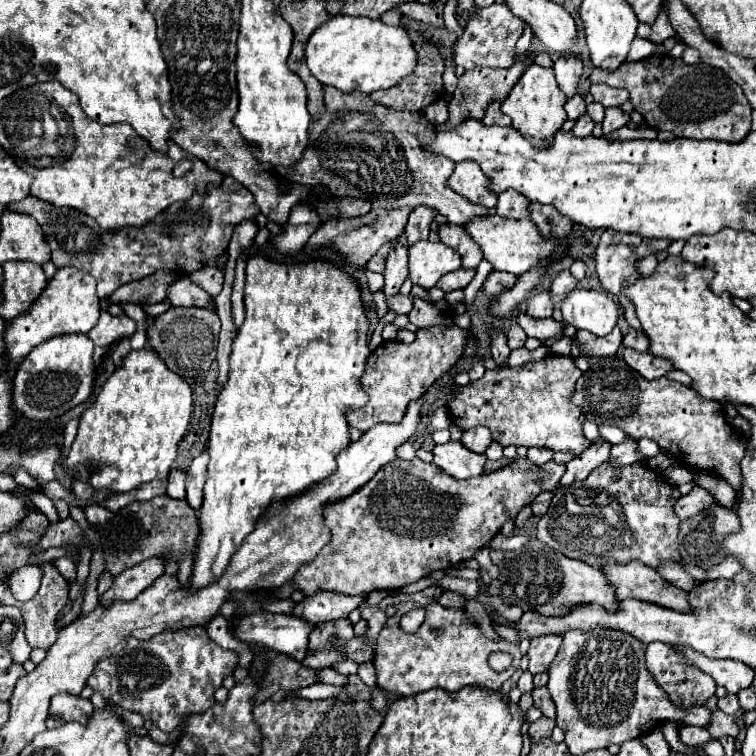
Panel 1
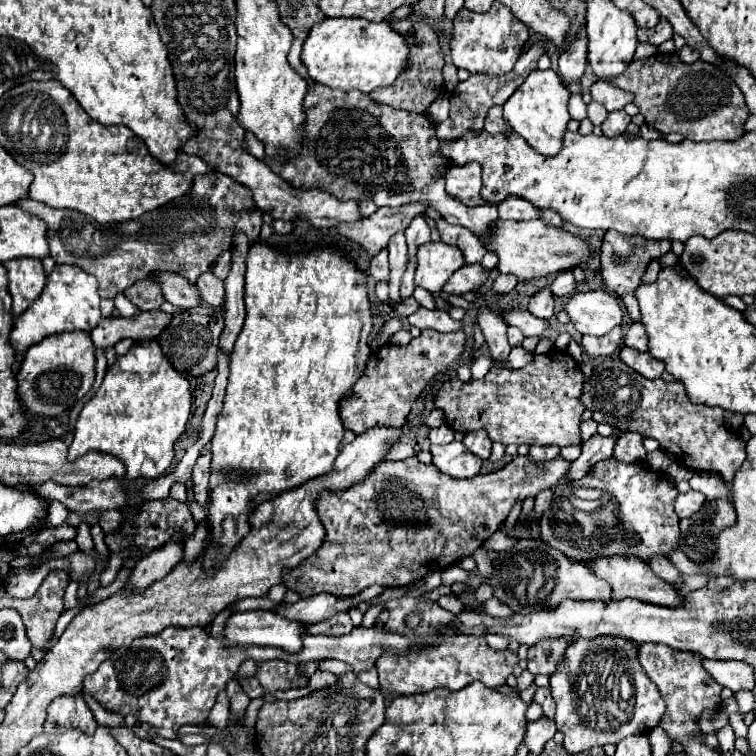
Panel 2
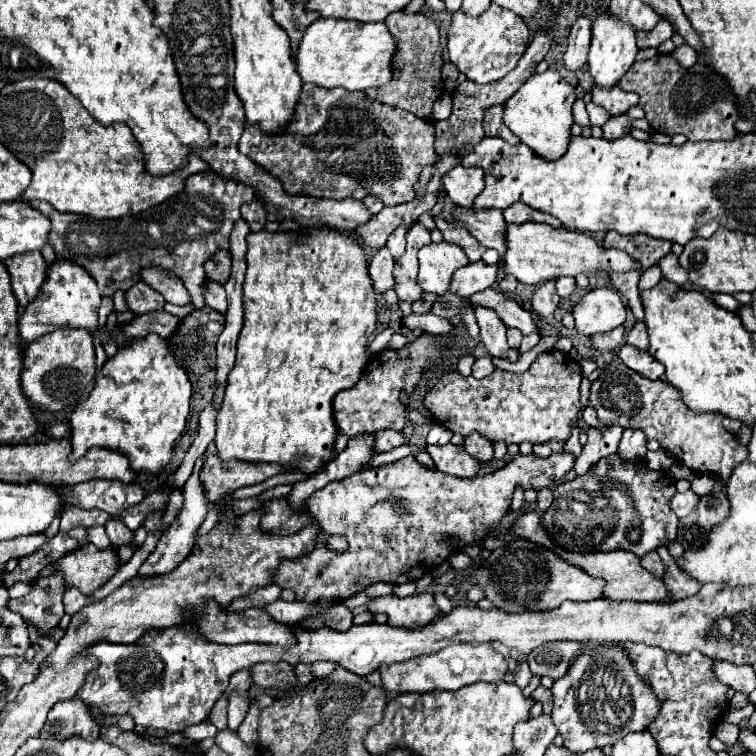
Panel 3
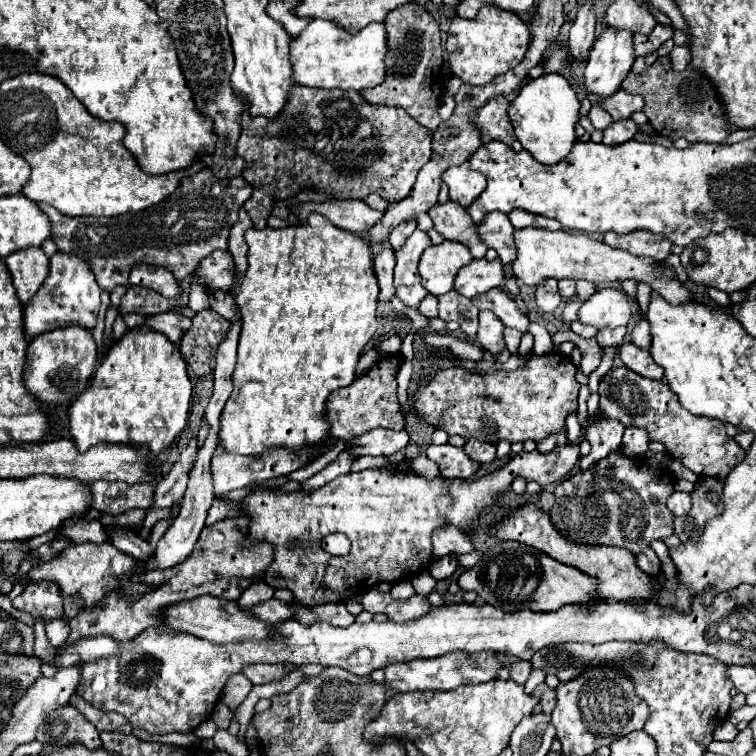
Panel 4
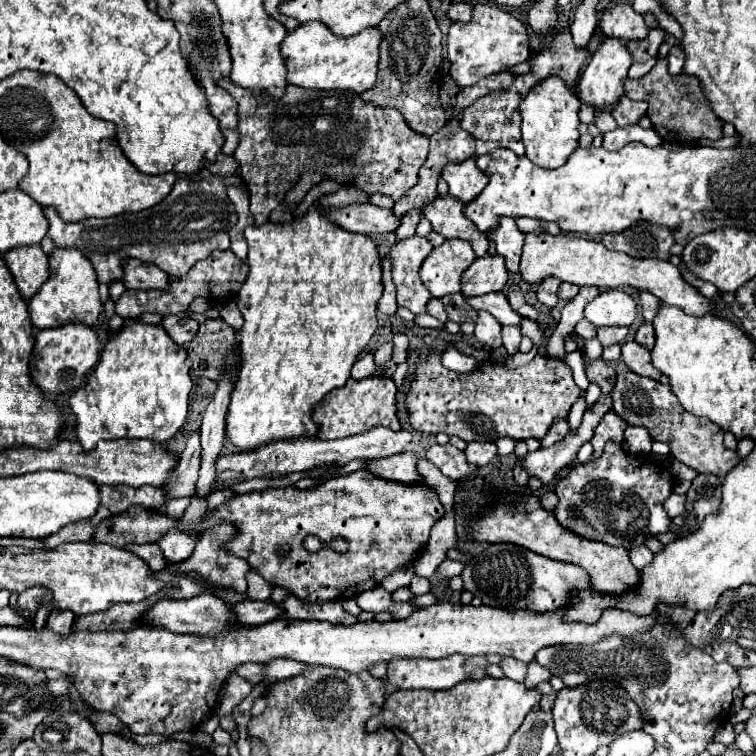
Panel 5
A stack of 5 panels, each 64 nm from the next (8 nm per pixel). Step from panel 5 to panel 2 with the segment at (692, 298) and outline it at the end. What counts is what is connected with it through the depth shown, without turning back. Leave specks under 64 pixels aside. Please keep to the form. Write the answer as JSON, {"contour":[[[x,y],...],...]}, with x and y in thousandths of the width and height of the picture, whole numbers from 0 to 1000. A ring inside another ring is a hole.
{"contour":[[[656,291],[656,296],[638,312],[638,323],[646,333],[656,333],[659,357],[667,362],[680,362],[685,370],[717,368],[730,360],[757,357],[767,352],[770,341],[780,339],[778,323],[754,307],[735,302],[730,296],[720,296],[717,291],[696,291],[696,294],[672,294]]]}

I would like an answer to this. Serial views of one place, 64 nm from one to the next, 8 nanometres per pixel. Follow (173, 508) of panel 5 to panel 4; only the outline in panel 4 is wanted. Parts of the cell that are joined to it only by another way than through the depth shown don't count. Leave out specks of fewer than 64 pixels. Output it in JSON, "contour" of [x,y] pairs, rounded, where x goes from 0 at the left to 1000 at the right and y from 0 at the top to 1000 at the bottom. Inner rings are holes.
{"contour":[[[198,672],[193,676],[193,684],[189,689],[188,698],[183,705],[183,709],[189,714],[194,714],[196,705],[198,705],[201,697],[208,689],[216,687],[231,685],[228,680],[228,672]]]}

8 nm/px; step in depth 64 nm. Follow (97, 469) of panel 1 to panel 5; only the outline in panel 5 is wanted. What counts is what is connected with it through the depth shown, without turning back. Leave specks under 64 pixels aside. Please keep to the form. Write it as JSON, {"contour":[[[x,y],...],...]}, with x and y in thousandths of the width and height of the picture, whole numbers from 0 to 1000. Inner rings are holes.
{"contour":[[[167,423],[164,434],[140,455],[132,479],[116,497],[116,508],[98,519],[93,526],[93,540],[101,550],[101,577],[108,593],[127,590],[130,582],[156,582],[156,579],[198,579],[206,587],[225,582],[243,561],[249,548],[249,521],[254,516],[254,503],[246,484],[246,463],[228,452],[214,431],[188,429],[180,423]],[[214,545],[217,558],[204,556],[204,548]]]}

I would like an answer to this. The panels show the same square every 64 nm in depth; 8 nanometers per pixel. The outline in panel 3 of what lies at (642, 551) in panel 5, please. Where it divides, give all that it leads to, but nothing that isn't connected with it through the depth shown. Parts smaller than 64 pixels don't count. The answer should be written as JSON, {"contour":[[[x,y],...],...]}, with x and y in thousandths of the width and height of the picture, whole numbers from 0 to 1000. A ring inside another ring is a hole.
{"contour":[[[870,730],[854,733],[854,735],[849,738],[849,746],[852,746],[852,749],[854,749],[854,754],[857,754],[857,757],[862,757],[868,765],[878,765],[878,759],[881,759],[881,749],[878,749],[878,743],[873,741]]]}

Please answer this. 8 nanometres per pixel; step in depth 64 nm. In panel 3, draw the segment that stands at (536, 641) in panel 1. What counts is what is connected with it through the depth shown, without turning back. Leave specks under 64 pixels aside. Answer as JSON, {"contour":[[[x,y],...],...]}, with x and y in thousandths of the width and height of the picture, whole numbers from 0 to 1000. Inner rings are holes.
{"contour":[[[720,849],[698,865],[698,881],[709,894],[728,894],[741,897],[751,886],[751,876],[772,852],[767,849]]]}

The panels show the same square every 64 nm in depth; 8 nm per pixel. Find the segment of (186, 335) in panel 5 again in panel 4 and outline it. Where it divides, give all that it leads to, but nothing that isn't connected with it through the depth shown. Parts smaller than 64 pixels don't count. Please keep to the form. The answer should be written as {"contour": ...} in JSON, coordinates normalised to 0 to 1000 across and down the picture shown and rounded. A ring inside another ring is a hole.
{"contour":[[[217,413],[217,415],[204,415],[196,418],[190,431],[201,431],[201,437],[214,439],[225,452],[238,452],[243,437],[249,437],[251,431],[251,421],[241,418],[241,415],[230,415],[230,413]]]}

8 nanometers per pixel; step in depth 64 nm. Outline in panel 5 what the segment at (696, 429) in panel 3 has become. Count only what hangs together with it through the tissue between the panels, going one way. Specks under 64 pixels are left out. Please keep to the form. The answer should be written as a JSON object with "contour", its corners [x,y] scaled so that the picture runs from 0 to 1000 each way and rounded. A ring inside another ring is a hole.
{"contour":[[[823,489],[815,497],[815,508],[807,519],[810,545],[820,550],[833,563],[852,563],[857,566],[862,582],[881,585],[886,590],[886,601],[921,622],[923,627],[947,627],[960,630],[981,606],[974,595],[958,590],[958,569],[937,553],[923,553],[907,545],[897,526],[889,521],[884,508],[873,508],[862,500],[839,495],[833,489]]]}

